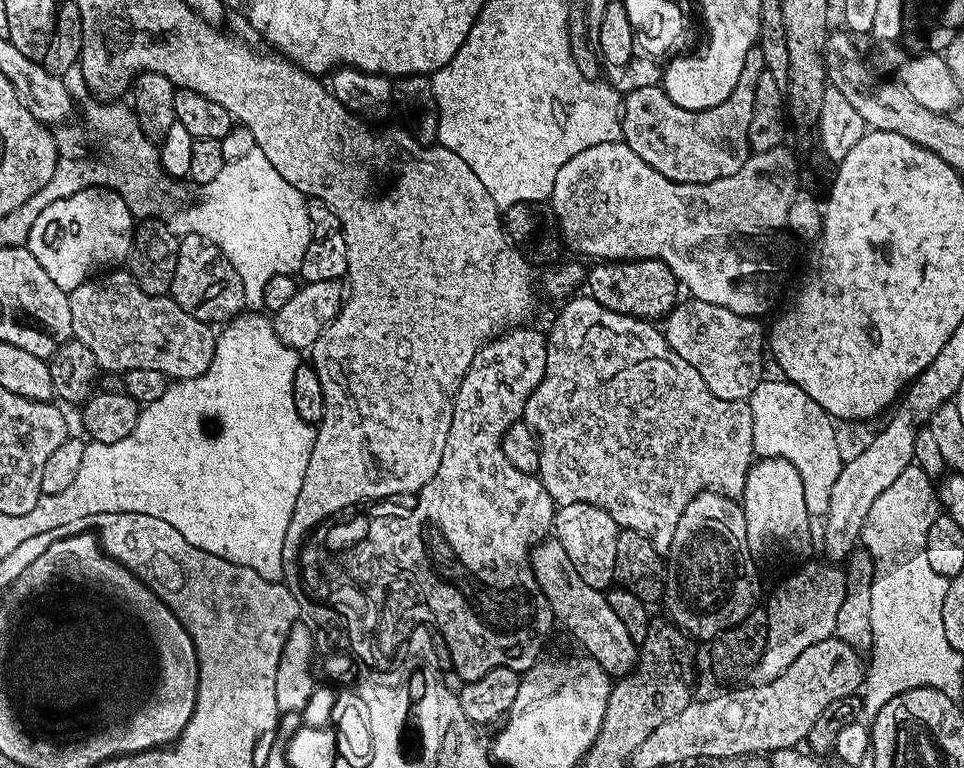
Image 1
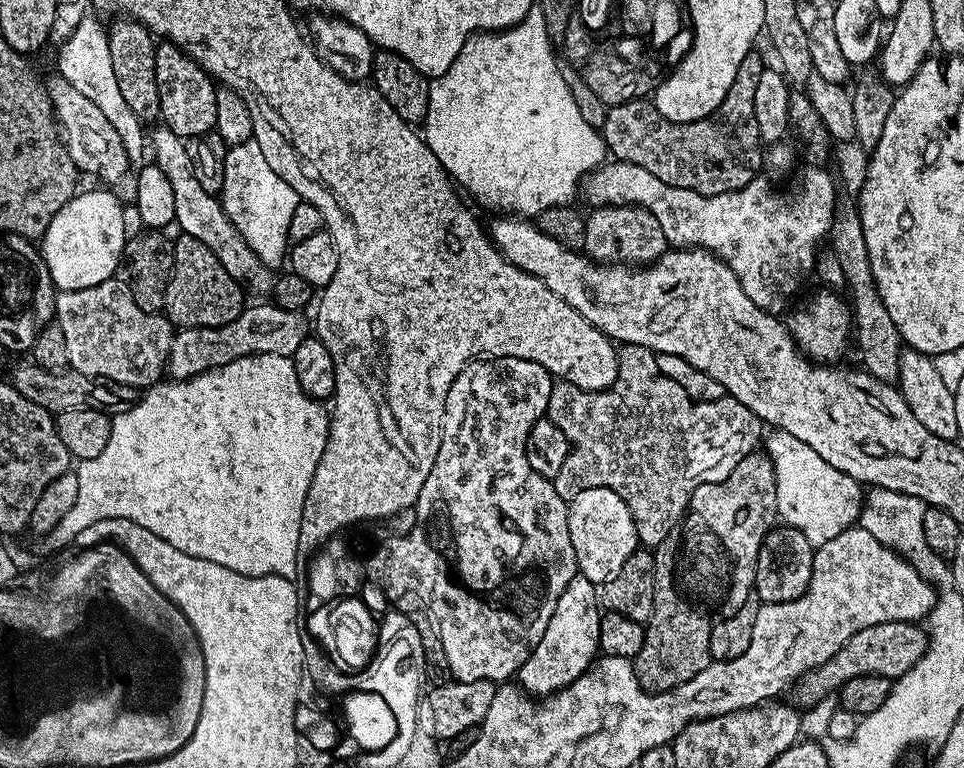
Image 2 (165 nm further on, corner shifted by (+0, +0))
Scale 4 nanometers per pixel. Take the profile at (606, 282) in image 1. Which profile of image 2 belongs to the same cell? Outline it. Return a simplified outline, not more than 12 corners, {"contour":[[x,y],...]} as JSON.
{"contour":[[639,204],[593,207],[582,249],[597,264],[643,266],[669,251]]}

